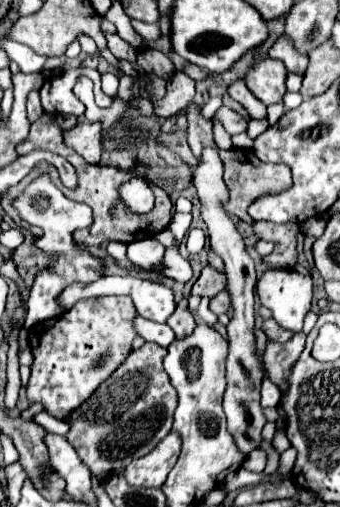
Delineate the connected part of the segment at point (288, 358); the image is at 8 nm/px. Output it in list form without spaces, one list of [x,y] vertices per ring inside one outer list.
[[[297,332],[289,342],[275,342],[275,340],[267,340],[265,344],[265,354],[263,354],[263,362],[265,362],[265,370],[267,376],[281,388],[281,394],[287,392],[287,378],[291,374],[293,364],[297,362],[299,354],[305,348],[305,332]]]

